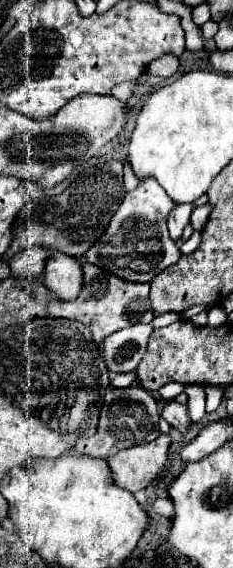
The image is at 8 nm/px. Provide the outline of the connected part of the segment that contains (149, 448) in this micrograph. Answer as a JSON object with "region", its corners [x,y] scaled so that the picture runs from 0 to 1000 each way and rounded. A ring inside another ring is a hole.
{"region":[[[682,766],[674,776],[554,787],[459,805],[451,812],[485,833],[485,847],[562,868],[622,861],[708,819],[725,783],[725,766]]]}

